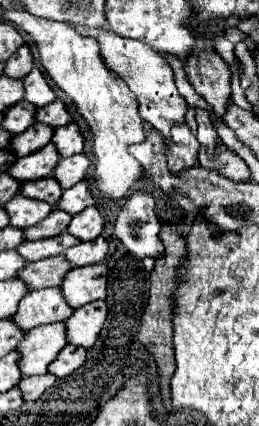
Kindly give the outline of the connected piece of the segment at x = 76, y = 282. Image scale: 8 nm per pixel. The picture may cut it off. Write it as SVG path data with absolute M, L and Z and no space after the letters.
M91 264L83 268L73 268L63 280L63 294L71 308L81 308L89 302L103 300L107 296L107 264Z

